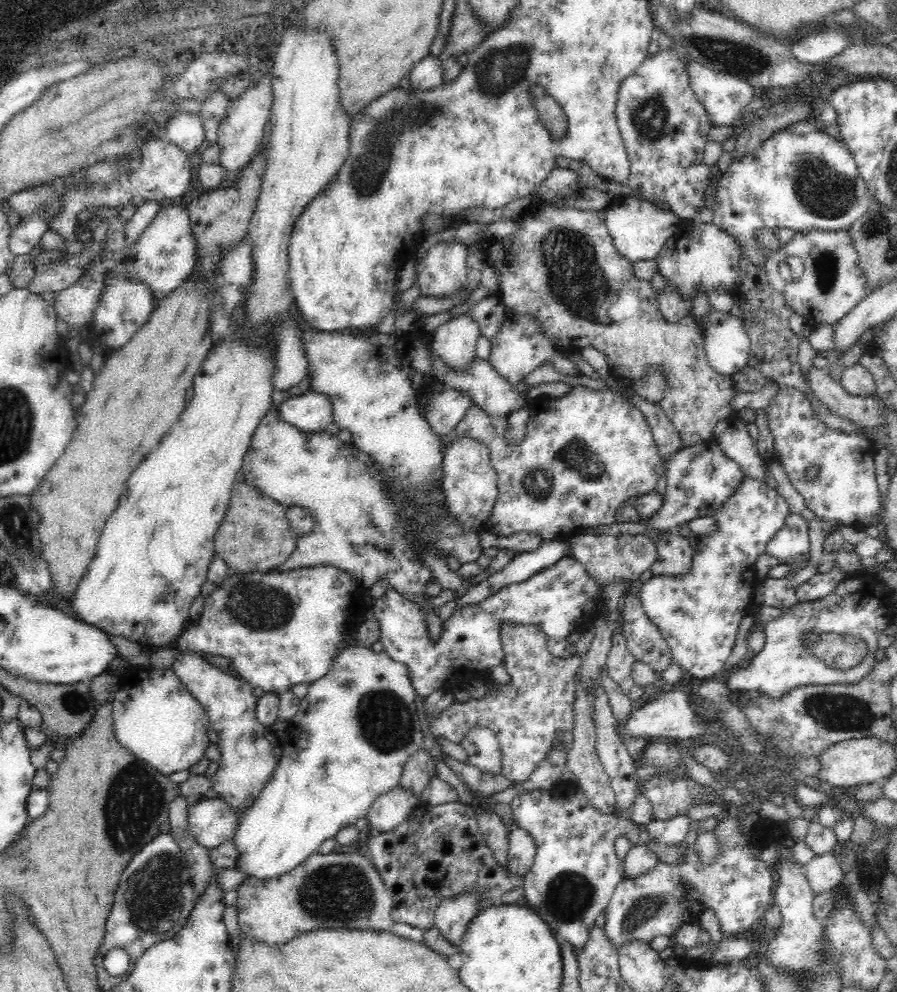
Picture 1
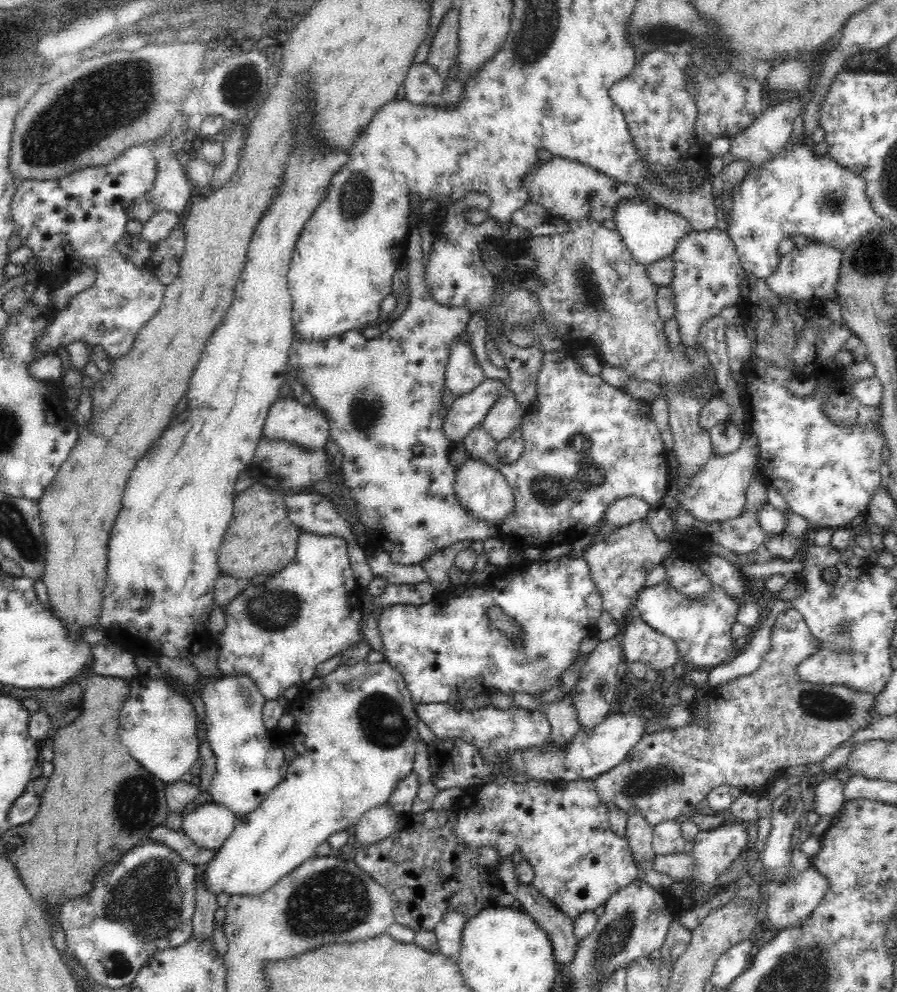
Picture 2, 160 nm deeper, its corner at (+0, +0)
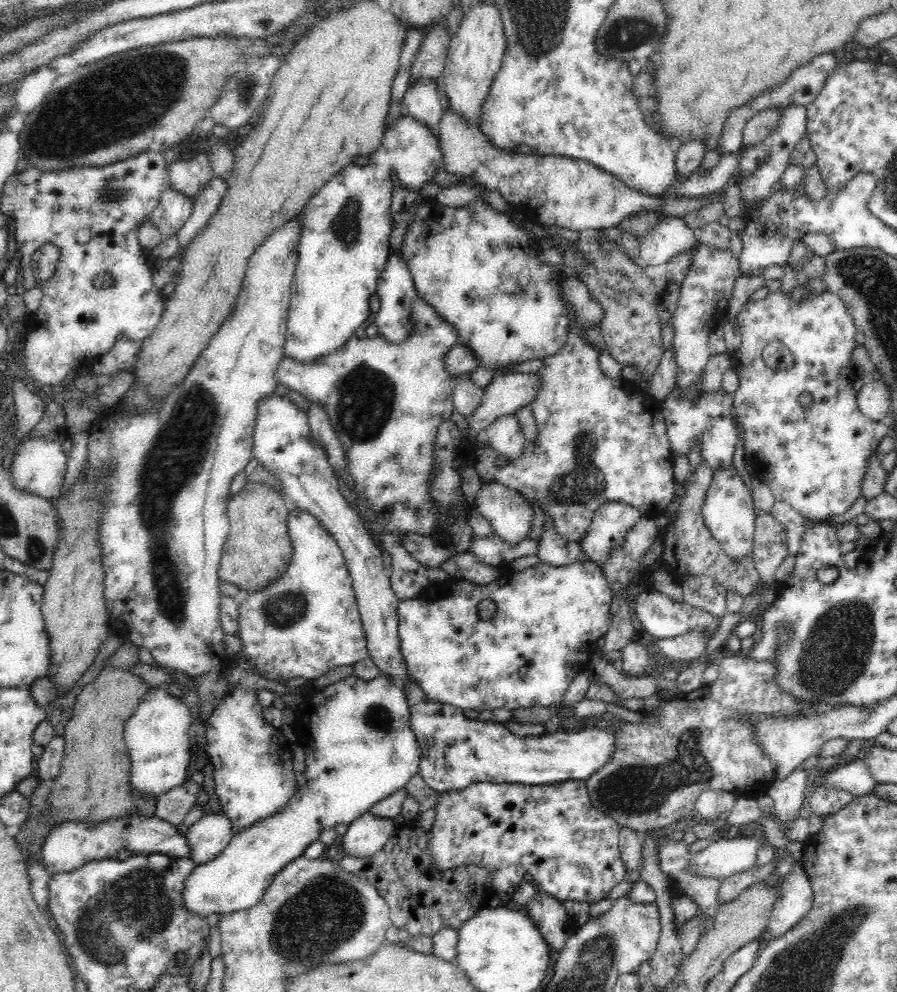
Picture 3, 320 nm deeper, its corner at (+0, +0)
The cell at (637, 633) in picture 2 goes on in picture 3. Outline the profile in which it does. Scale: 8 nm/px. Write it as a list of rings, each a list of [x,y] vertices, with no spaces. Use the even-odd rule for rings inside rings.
[[[688,630],[684,635],[668,640],[656,640],[652,646],[660,650],[670,660],[690,660],[700,657],[706,650],[708,642],[715,632],[708,632],[704,637],[699,630]]]

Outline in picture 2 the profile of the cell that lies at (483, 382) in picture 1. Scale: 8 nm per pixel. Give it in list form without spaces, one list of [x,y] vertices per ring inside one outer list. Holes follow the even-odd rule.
[[[507,389],[488,411],[482,427],[498,444],[510,438],[510,434],[514,434],[513,432],[520,428],[524,415],[524,410],[516,401],[513,392]]]

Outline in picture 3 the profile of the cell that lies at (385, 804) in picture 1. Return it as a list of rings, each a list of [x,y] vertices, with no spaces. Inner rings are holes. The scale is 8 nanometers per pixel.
[[[366,813],[354,818],[342,833],[342,846],[346,855],[371,857],[388,842],[395,831],[392,819],[380,818]]]

